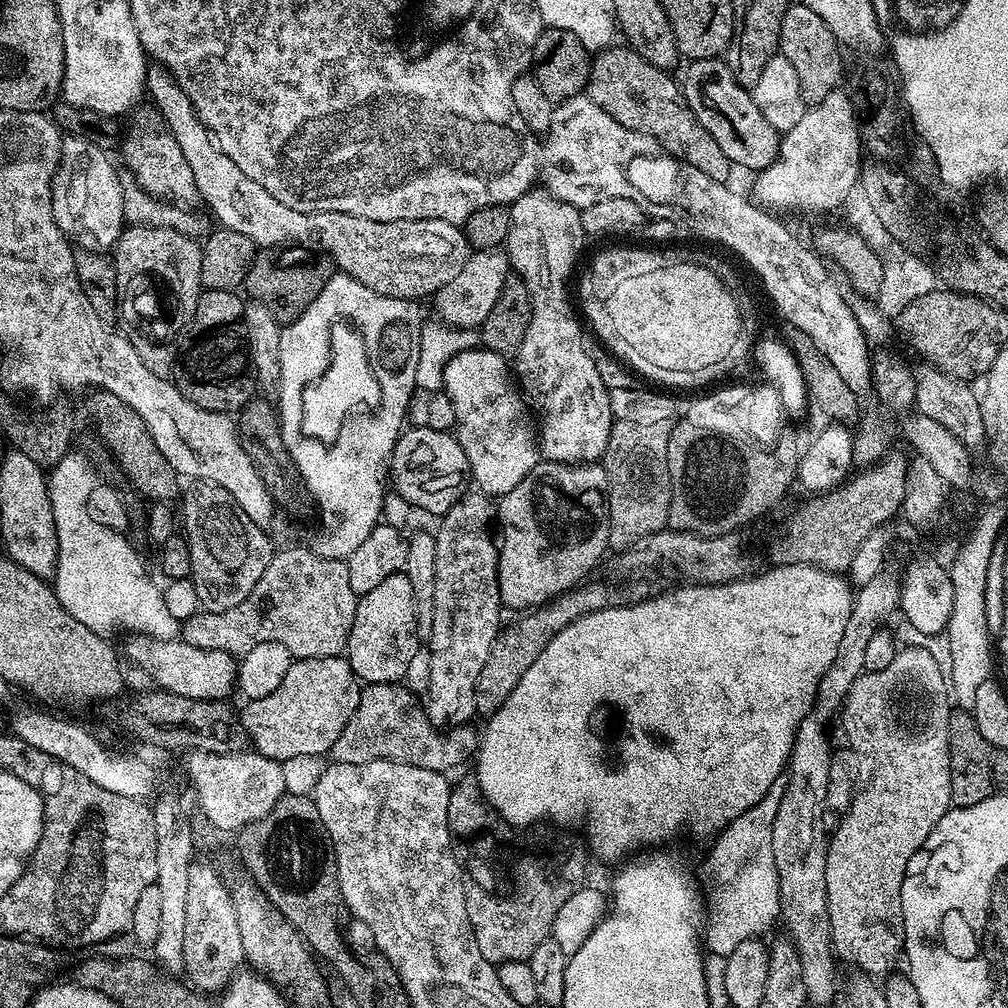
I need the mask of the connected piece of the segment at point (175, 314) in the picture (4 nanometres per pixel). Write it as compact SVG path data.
M128 224L114 249L123 331L138 350L138 358L151 372L165 378L171 377L182 333L196 311L202 291L202 244L192 239L196 238L176 228Z

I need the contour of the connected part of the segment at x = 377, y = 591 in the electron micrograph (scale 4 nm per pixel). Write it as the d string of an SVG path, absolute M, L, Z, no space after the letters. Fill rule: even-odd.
M404 572L390 574L370 594L359 597L354 610L354 626L350 626L350 638L346 658L354 670L356 679L369 684L395 684L403 681L412 659L416 656L416 599L414 586Z

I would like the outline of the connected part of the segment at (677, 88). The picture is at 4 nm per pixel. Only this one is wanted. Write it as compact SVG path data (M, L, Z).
M608 46L591 57L592 69L588 75L586 95L595 104L602 106L614 122L622 122L643 136L651 136L669 156L681 160L684 164L698 166L702 174L724 182L728 175L734 172L734 165L722 154L718 142L710 138L706 126L694 118L684 100L684 94L679 83L670 80L663 69L656 68L650 62L642 59L637 52L627 46Z

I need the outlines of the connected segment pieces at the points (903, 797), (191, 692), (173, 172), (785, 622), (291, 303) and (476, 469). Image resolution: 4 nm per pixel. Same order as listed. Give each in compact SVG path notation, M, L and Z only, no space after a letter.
M904 646L899 649L890 662L890 666L882 666L882 670L869 672L867 679L862 679L856 688L853 688L852 694L844 699L848 703L847 723L848 733L855 741L859 748L864 752L873 752L876 755L876 764L879 768L876 770L876 777L869 778L871 787L864 791L859 799L856 800L855 808L852 808L848 820L836 836L836 841L832 844L832 853L828 861L828 890L830 910L830 930L832 931L832 951L841 961L853 964L856 970L867 974L873 978L883 977L885 974L893 971L897 967L896 959L901 959L904 950L904 921L902 920L902 884L906 874L906 866L911 862L912 857L923 848L926 838L938 826L940 819L948 813L949 808L953 807L952 795L950 794L950 758L948 757L948 723L950 714L954 711L950 703L949 681L938 670L938 662L926 650Z
M135 634L129 635L127 637L128 640L124 644L124 652L123 655L126 657L128 655L128 660L132 664L140 664L140 668L142 671L145 672L146 675L149 676L150 679L153 680L155 687L157 689L163 690L165 692L173 692L174 694L182 694L182 698L194 698L195 700L222 700L227 701L229 699L228 695L231 694L231 692L234 692L234 689L236 688L236 669L238 667L238 660L237 657L232 656L228 652L222 652L220 650L202 650L198 646L190 646L185 642L182 638L177 638L175 640L152 640L149 638L149 636L138 636Z
M137 107L131 113L132 125L128 128L128 141L124 144L124 164L136 175L137 182L141 184L137 185L147 195L153 198L171 198L181 205L192 206L192 203L197 203L198 193L194 174L186 162L186 154L182 154L174 134L164 125L160 113L151 107L144 107Z
M777 564L769 569L761 576L749 574L742 580L725 584L685 583L680 586L684 588L672 588L639 604L591 612L554 634L546 650L522 674L518 686L510 690L510 698L487 717L484 732L482 728L474 757L474 780L488 805L513 826L528 826L524 824L536 824L544 819L556 824L584 824L583 835L595 859L597 856L600 860L620 861L632 854L627 852L643 844L660 844L678 835L683 828L689 828L696 836L715 837L729 820L744 814L749 804L758 806L770 786L786 772L798 726L816 701L822 674L826 674L830 662L834 662L834 654L838 654L838 642L842 642L842 633L846 631L854 595L853 585L843 575L823 572L809 564Z
M289 246L286 248L265 248L257 251L254 262L246 274L242 285L253 301L266 306L280 322L291 322L322 294L322 286L334 274L334 265L330 257L315 251Z
M483 346L474 347L465 352L459 352L447 365L445 365L444 385L442 389L443 395L450 398L450 402L454 406L454 414L456 415L456 427L454 435L460 441L462 450L466 454L466 458L472 467L470 476L474 481L475 487L483 492L489 498L499 498L505 496L510 490L514 490L514 486L518 486L518 482L522 482L522 478L526 478L534 470L534 466L541 463L542 453L540 451L540 441L538 439L538 428L534 423L533 413L530 411L529 405L526 403L525 397L522 395L521 389L518 387L517 381L514 379L513 373L510 371L509 361L499 354L490 352Z

